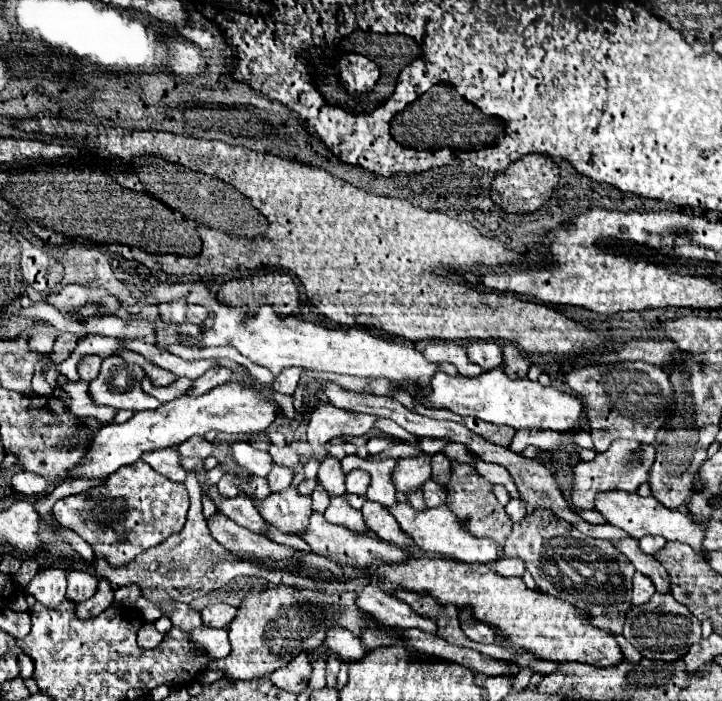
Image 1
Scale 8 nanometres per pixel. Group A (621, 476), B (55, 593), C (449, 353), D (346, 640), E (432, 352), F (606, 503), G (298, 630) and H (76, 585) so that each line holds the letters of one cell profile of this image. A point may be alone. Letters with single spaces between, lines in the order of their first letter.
A
B
C E
D
F
G
H

